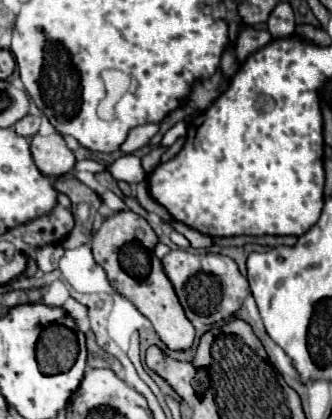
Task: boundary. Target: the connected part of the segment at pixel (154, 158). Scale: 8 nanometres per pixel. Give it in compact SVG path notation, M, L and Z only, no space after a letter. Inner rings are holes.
M161 146L155 147L141 159L142 167L147 174L161 162L161 156L165 150L166 149Z

